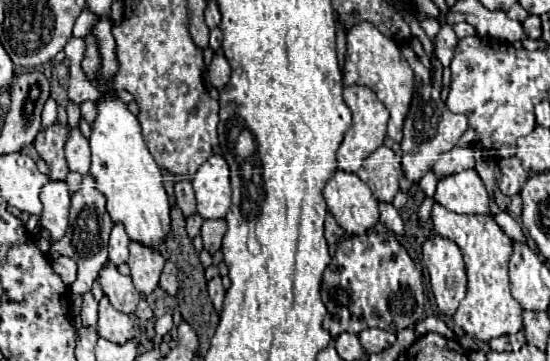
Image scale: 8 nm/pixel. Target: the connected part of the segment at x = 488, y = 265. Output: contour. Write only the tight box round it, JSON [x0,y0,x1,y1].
[433,204,523,340]

